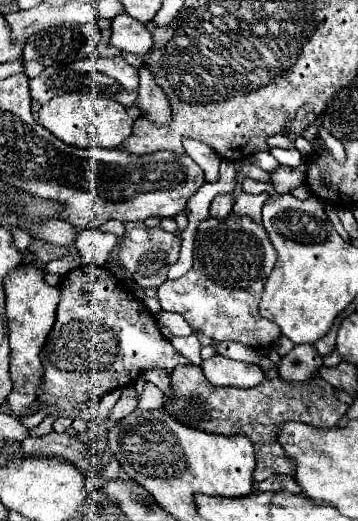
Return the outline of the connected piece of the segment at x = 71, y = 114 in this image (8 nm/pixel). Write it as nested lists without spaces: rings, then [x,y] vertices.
[[[66,93],[52,97],[46,105],[40,107],[38,123],[68,145],[116,149],[132,133],[134,119],[126,111],[126,107],[122,107],[112,99],[104,99],[92,93]]]

